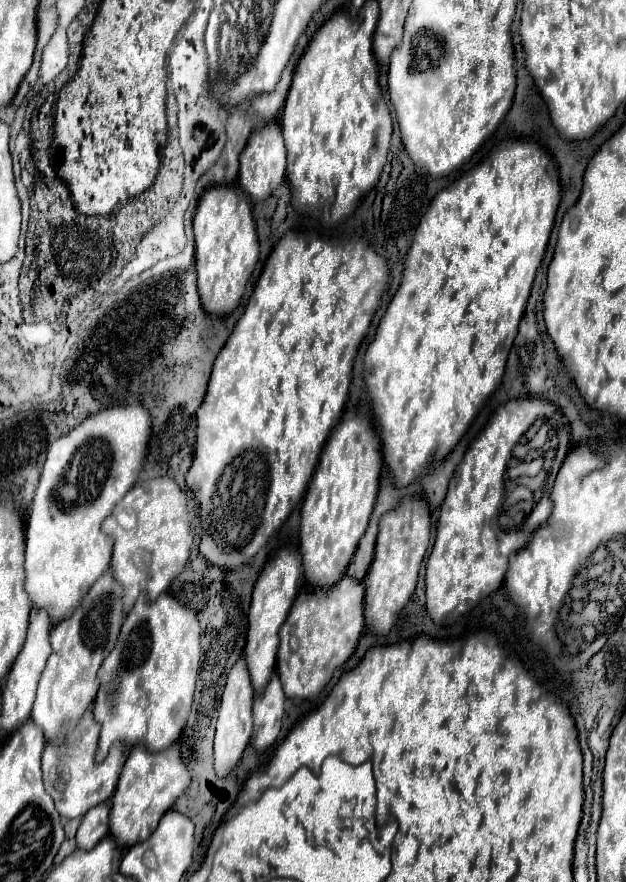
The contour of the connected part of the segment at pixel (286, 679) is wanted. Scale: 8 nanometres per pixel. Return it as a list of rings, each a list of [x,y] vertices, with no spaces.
[[[346,572],[346,576],[330,588],[302,588],[300,590],[284,626],[280,628],[280,646],[278,646],[278,658],[276,658],[276,672],[280,676],[286,698],[318,696],[322,688],[330,682],[334,670],[346,664],[346,660],[352,656],[364,630],[364,592],[366,592],[364,584],[356,580],[356,576],[350,572]]]

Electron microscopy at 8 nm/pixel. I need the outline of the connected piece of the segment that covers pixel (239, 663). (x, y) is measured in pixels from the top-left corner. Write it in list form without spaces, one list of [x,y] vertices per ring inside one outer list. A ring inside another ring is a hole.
[[[240,656],[236,660],[236,664],[232,666],[232,670],[228,672],[226,678],[226,686],[220,698],[220,706],[218,706],[218,720],[216,720],[216,738],[214,738],[214,760],[216,760],[216,774],[218,776],[226,776],[240,760],[248,740],[250,740],[250,732],[252,732],[252,698],[254,698],[254,690],[250,686],[250,678],[248,678],[248,666],[244,656]]]

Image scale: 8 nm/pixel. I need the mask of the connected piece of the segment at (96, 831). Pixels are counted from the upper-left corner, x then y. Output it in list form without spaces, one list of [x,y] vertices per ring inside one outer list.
[[[100,804],[98,808],[86,812],[82,824],[76,832],[76,844],[82,850],[94,848],[104,836],[108,836],[108,818],[110,818],[110,804]]]

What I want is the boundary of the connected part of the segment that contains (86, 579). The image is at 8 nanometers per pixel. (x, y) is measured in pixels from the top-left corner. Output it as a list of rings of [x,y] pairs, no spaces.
[[[98,414],[88,416],[68,436],[48,448],[48,456],[26,522],[26,592],[36,608],[46,608],[52,622],[64,620],[86,594],[86,588],[106,572],[112,558],[112,540],[100,532],[102,522],[114,510],[144,470],[152,420],[150,414]]]

